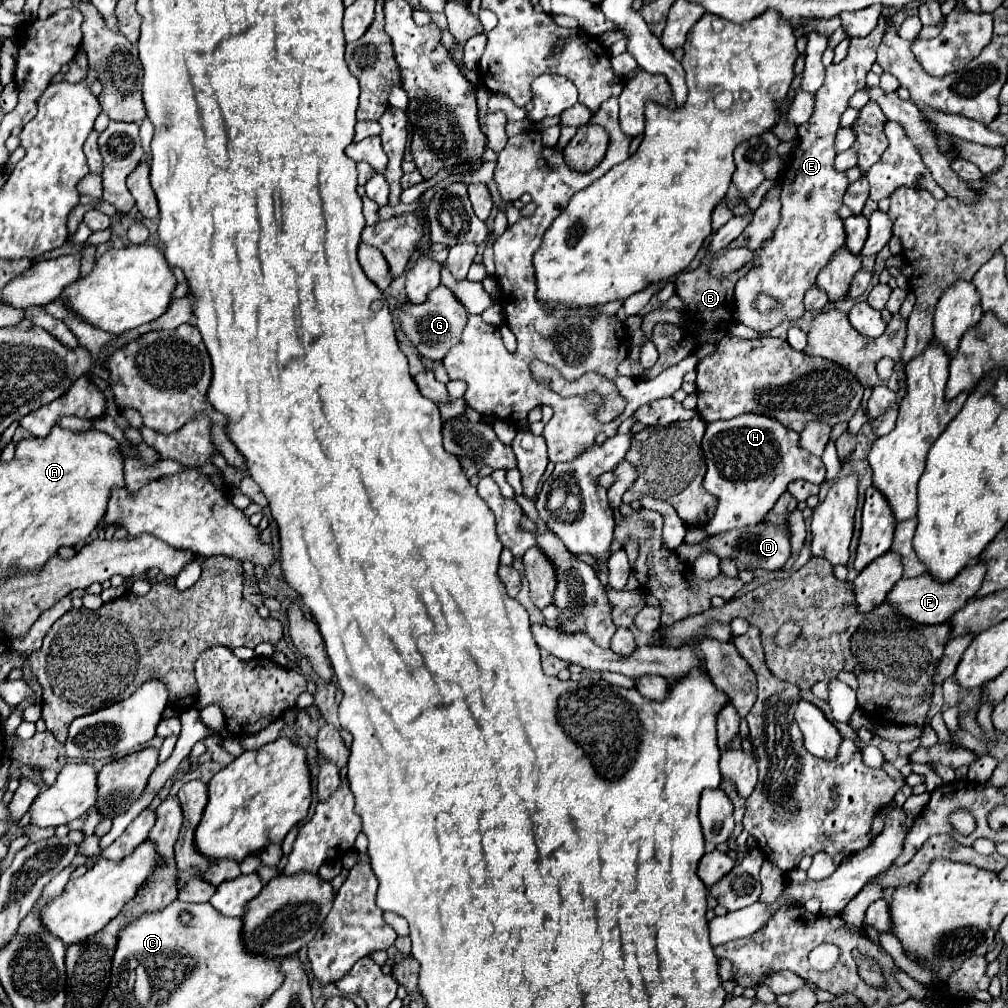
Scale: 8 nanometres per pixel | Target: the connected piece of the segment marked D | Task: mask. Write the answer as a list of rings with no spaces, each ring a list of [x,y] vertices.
[[[757,524],[757,526],[747,526],[747,528],[741,528],[741,530],[729,530],[725,534],[717,534],[717,536],[711,536],[707,538],[707,542],[703,544],[695,544],[695,546],[689,546],[689,544],[681,544],[675,552],[677,556],[687,562],[687,564],[693,564],[693,560],[705,552],[705,550],[711,550],[715,552],[719,558],[733,558],[735,562],[739,562],[739,566],[749,566],[749,568],[763,568],[763,570],[781,570],[785,566],[785,562],[789,560],[791,556],[791,544],[789,544],[789,530],[783,530],[779,526],[769,526],[769,524]]]

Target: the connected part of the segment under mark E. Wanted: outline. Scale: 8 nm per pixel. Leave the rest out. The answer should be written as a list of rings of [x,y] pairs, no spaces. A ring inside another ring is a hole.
[[[881,16],[878,24],[865,38],[853,38],[847,56],[839,64],[827,66],[827,78],[821,90],[815,94],[813,114],[805,124],[799,126],[799,146],[791,154],[791,162],[783,172],[780,181],[783,204],[781,222],[775,230],[775,236],[765,242],[759,254],[759,266],[753,268],[745,278],[741,278],[735,286],[735,302],[739,322],[759,330],[769,332],[785,320],[797,320],[803,316],[803,296],[813,286],[819,270],[831,260],[831,256],[845,244],[843,220],[839,218],[839,208],[843,204],[843,194],[849,186],[847,174],[837,172],[835,162],[835,134],[841,128],[841,114],[849,106],[849,98],[865,88],[865,76],[875,62],[875,52],[881,38],[887,30],[887,18]],[[759,294],[775,298],[775,310],[769,314],[761,314],[755,310],[755,300]]]

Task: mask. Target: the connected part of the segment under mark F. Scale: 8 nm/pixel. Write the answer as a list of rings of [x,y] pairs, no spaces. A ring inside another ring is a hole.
[[[971,564],[963,568],[951,582],[945,582],[945,584],[935,582],[929,574],[923,574],[921,578],[911,578],[911,580],[903,578],[887,594],[887,602],[897,614],[917,624],[943,624],[951,618],[953,612],[961,610],[967,604],[967,600],[971,600],[977,594],[977,586],[981,586],[983,576],[985,576],[985,566]]]

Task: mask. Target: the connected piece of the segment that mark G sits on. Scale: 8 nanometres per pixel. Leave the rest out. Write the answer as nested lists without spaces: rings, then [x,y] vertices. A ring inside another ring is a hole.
[[[437,286],[429,292],[427,300],[423,304],[411,304],[405,302],[399,312],[399,324],[405,336],[413,342],[413,346],[419,350],[419,354],[427,360],[439,362],[445,358],[449,348],[461,340],[461,330],[465,328],[469,314],[463,308],[463,304],[453,296],[453,292],[445,286]]]

